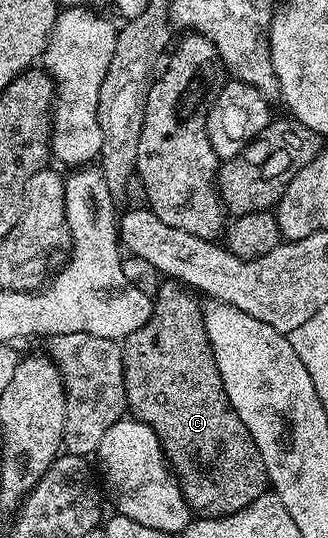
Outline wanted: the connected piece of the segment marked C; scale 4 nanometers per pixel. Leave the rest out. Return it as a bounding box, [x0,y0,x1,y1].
[122,280,268,518]

